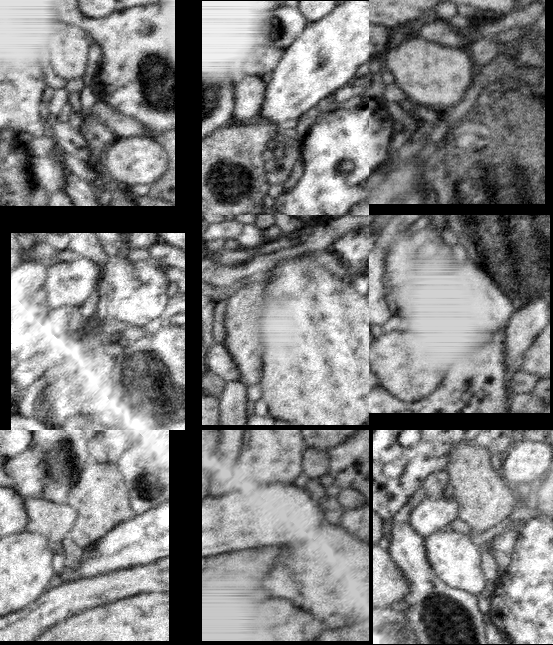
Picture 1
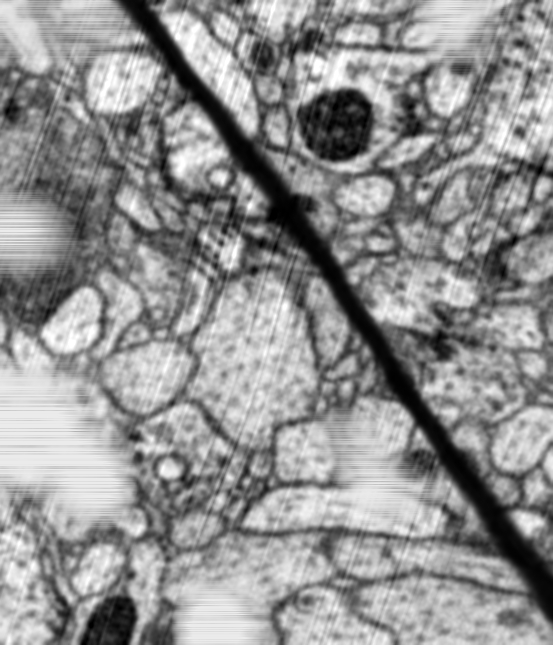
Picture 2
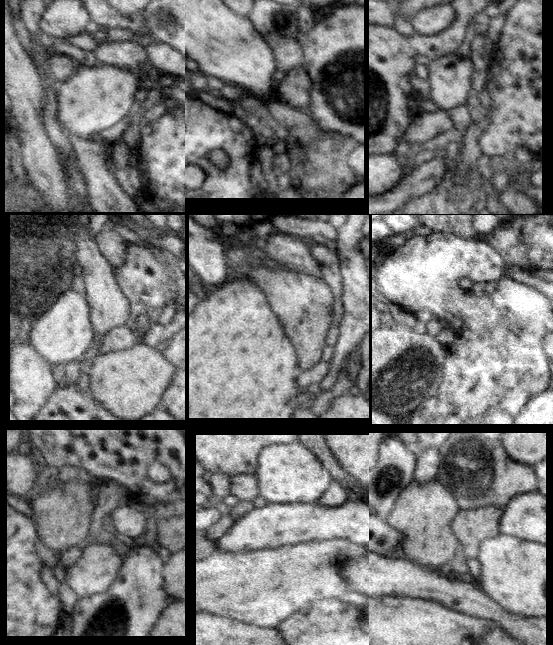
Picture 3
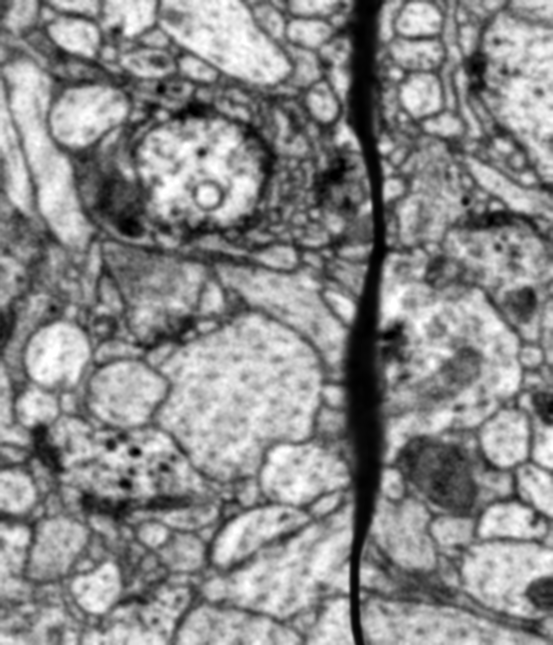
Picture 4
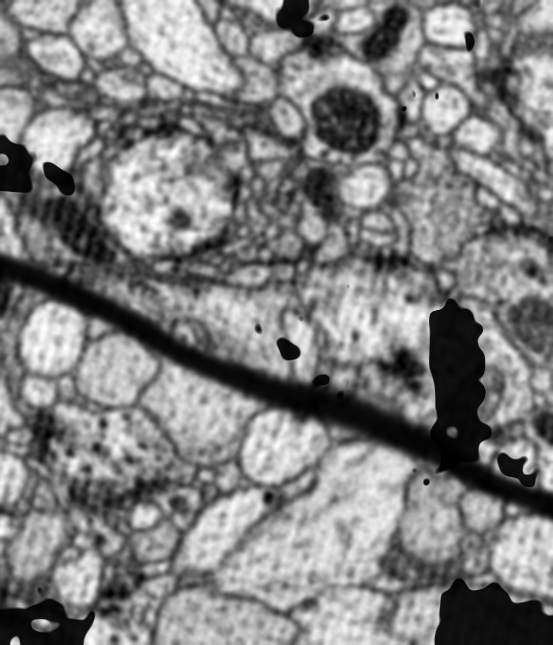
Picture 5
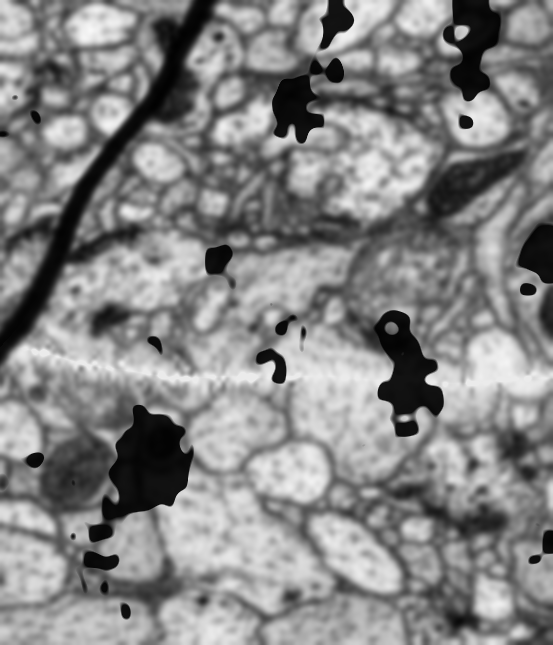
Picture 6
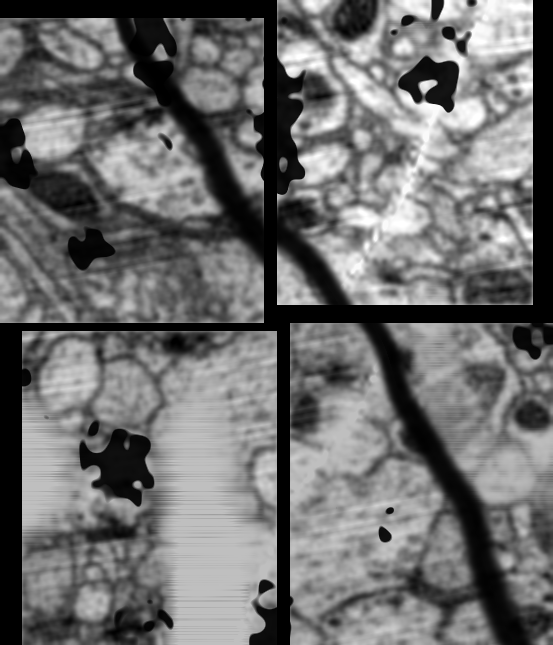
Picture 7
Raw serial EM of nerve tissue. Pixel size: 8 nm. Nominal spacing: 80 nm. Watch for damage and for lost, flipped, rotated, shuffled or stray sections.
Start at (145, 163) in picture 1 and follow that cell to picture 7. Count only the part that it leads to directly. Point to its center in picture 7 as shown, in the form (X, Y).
(324, 163)

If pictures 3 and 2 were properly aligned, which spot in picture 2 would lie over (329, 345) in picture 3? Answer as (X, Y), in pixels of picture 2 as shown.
(345, 342)

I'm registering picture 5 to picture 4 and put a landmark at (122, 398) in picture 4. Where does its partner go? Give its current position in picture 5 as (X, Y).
(119, 373)

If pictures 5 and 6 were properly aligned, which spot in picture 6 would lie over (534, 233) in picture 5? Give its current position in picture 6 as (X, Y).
(22, 234)

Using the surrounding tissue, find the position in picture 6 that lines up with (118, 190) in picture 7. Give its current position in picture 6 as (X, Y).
(421, 182)

